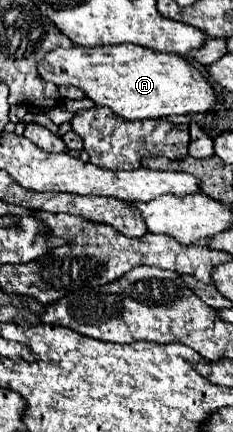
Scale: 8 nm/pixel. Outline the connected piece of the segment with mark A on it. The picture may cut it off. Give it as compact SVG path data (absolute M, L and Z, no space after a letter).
M131 43L91 49L57 47L39 63L39 73L55 85L75 85L83 89L95 105L111 107L117 115L129 121L207 113L217 105L215 89L187 59L175 53L159 53Z

